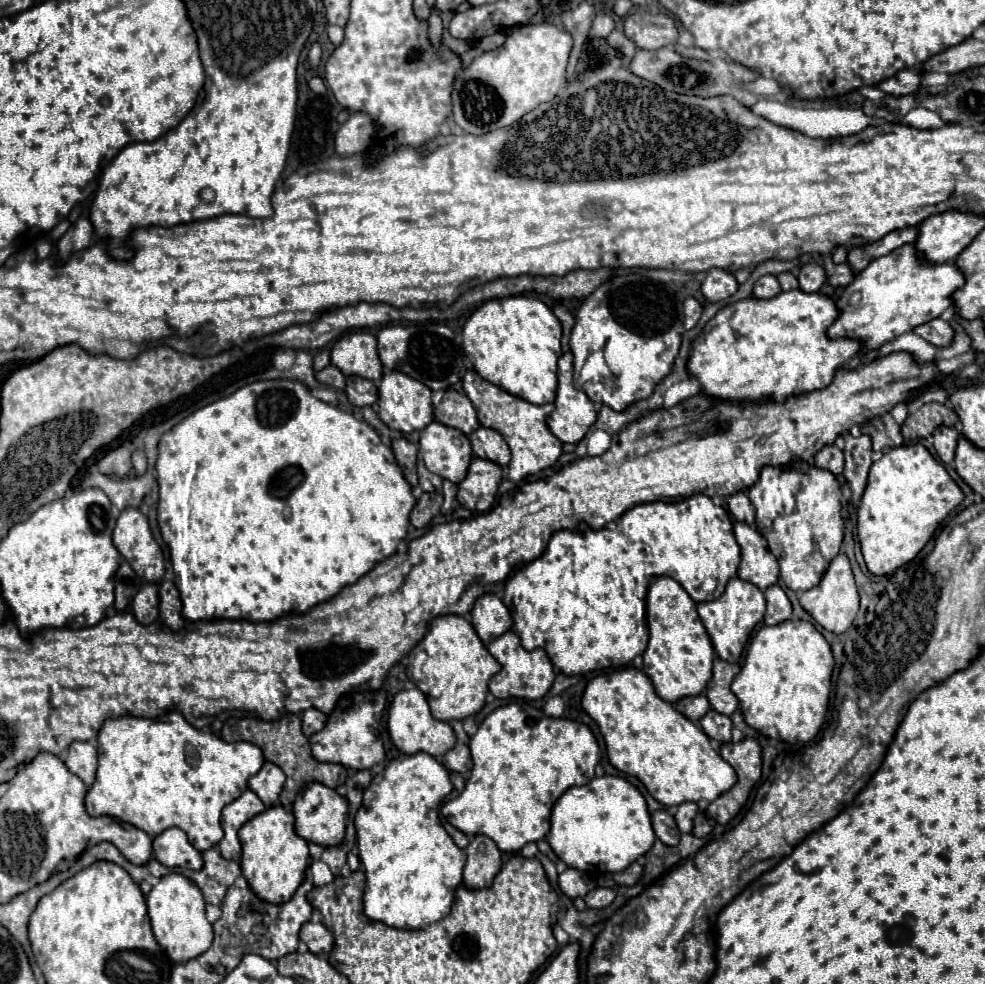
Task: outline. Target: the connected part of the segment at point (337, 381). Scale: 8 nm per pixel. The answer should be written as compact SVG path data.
M328 365L326 369L318 371L318 373L316 373L316 379L318 379L320 383L330 385L330 387L336 387L336 389L344 389L344 385L346 385L346 377L344 377L342 371L340 371L338 367L334 367L334 365Z

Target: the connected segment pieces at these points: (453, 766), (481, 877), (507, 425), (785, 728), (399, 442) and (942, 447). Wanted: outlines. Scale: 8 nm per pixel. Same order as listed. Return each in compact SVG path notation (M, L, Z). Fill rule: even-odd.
M450 721L454 733L456 733L456 745L454 749L450 749L444 757L442 757L442 765L448 771L460 773L462 777L468 777L470 769L472 769L472 759L470 759L470 749L468 749L468 735L462 729L460 721Z
M476 835L466 847L464 885L468 889L488 889L502 867L502 855L496 843L484 835Z
M466 371L464 379L462 379L462 389L464 389L464 395L476 407L480 425L498 431L506 439L506 443L512 451L512 461L508 465L510 481L520 483L526 475L538 473L546 467L552 467L556 463L556 459L562 455L562 441L556 439L546 425L546 417L552 413L554 405L550 405L550 403L548 405L532 405L532 403L528 403L516 395L510 395L508 391L488 383L476 371Z
M788 619L774 627L764 625L750 641L742 671L732 681L732 693L740 701L740 711L744 721L758 733L786 743L808 743L816 737L828 709L828 699L832 689L832 681L830 681L832 667L834 667L834 659L830 645L822 637L822 633L808 621Z
M396 439L396 441L392 441L392 451L396 455L398 465L402 467L402 473L406 477L406 481L412 487L418 487L418 477L416 477L416 457L418 457L418 449L408 439Z
M938 427L934 431L934 449L942 459L942 463L952 463L958 437L960 433L954 427Z

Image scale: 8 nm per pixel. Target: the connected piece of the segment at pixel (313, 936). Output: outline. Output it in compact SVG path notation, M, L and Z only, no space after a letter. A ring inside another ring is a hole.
M304 923L300 929L300 939L314 955L328 955L334 947L334 935L322 923Z

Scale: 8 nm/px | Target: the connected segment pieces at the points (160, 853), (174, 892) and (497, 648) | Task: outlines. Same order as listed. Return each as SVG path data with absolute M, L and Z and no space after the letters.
M178 827L166 829L154 841L154 857L166 867L184 867L192 871L200 871L204 867L204 859L200 859L200 851L194 849L186 837L186 833Z
M178 873L162 877L150 891L148 915L152 923L152 933L158 945L168 953L172 963L188 963L200 957L212 945L212 925L206 919L206 903L200 895L200 889Z
M506 631L500 639L494 639L488 645L488 651L502 665L502 669L490 681L490 693L494 697L498 697L498 699L514 697L514 699L534 701L534 699L542 699L548 693L548 689L552 687L552 681L554 681L556 673L554 673L554 667L552 667L548 655L546 655L546 651L544 649L526 651L520 645L520 639L514 631Z

